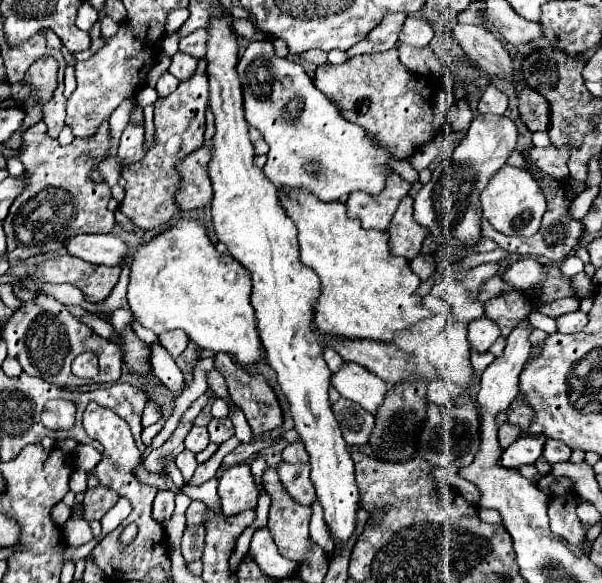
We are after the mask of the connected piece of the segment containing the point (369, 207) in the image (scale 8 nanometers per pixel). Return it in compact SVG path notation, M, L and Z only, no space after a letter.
M391 174L387 178L387 188L383 194L371 198L369 194L355 192L347 200L347 216L359 218L363 228L375 228L381 232L389 232L393 210L397 210L403 196L409 192L411 184L405 182L399 174Z

